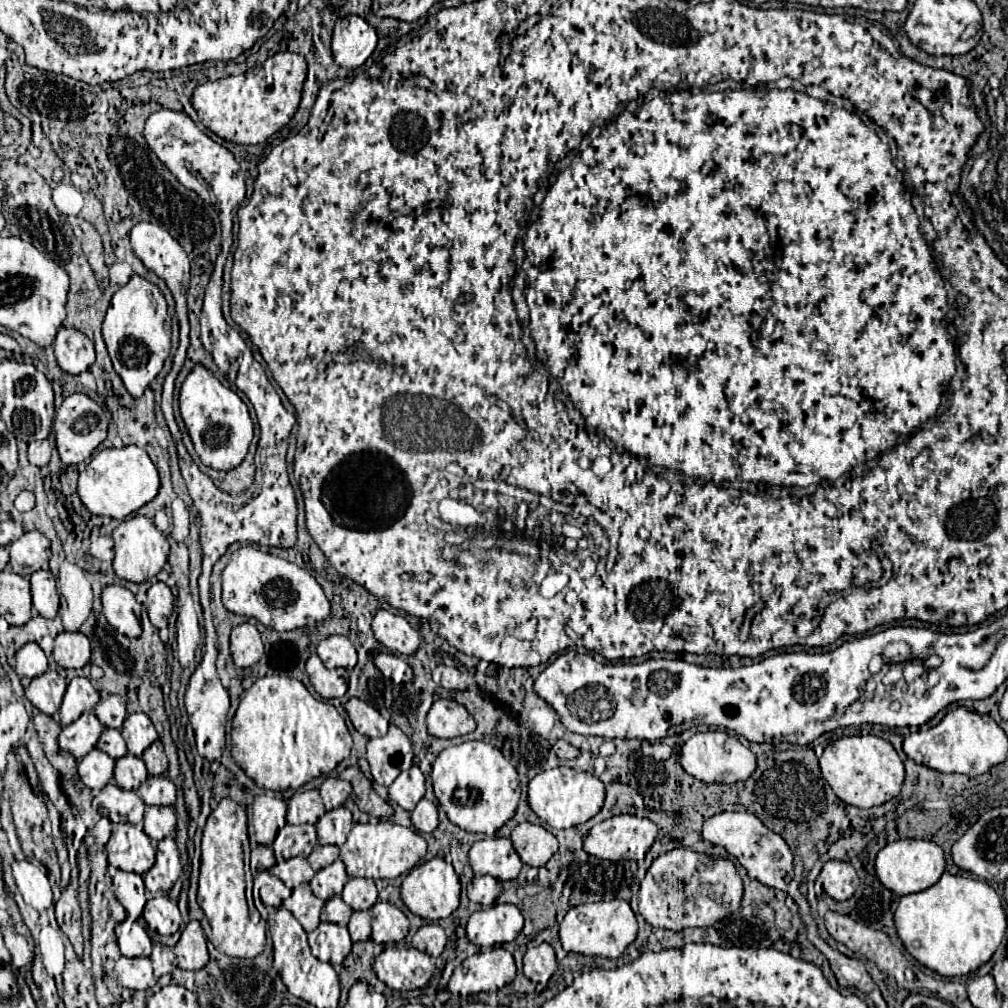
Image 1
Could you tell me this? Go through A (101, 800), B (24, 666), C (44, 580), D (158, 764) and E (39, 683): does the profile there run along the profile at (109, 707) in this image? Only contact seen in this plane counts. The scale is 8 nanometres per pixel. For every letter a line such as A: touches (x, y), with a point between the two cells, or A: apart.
A: apart
B: apart
C: apart
D: apart
E: apart

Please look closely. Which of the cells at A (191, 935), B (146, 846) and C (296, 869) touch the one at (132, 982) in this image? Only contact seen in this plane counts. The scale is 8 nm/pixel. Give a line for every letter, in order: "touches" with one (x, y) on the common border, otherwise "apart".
A: apart
B: apart
C: apart

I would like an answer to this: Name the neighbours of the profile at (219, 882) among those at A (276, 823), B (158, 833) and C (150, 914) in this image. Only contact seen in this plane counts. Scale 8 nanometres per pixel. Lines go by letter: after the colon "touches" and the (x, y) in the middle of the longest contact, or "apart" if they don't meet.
A: touches (254, 826)
B: apart
C: apart

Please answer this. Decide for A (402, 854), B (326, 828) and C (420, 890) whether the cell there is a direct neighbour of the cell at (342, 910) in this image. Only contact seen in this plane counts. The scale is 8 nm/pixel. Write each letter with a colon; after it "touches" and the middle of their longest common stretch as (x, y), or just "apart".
A: apart
B: apart
C: apart

